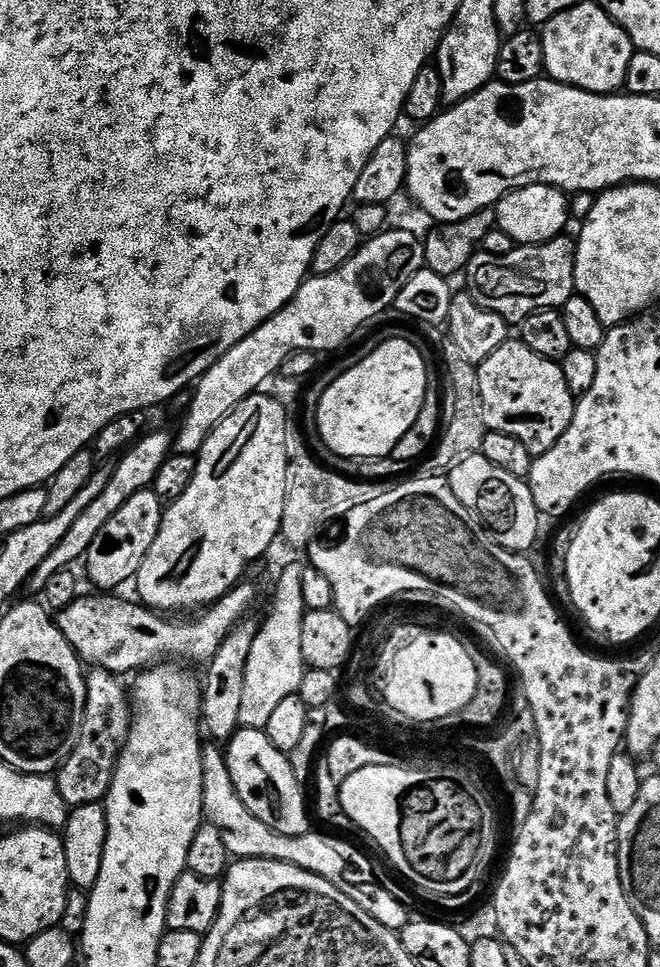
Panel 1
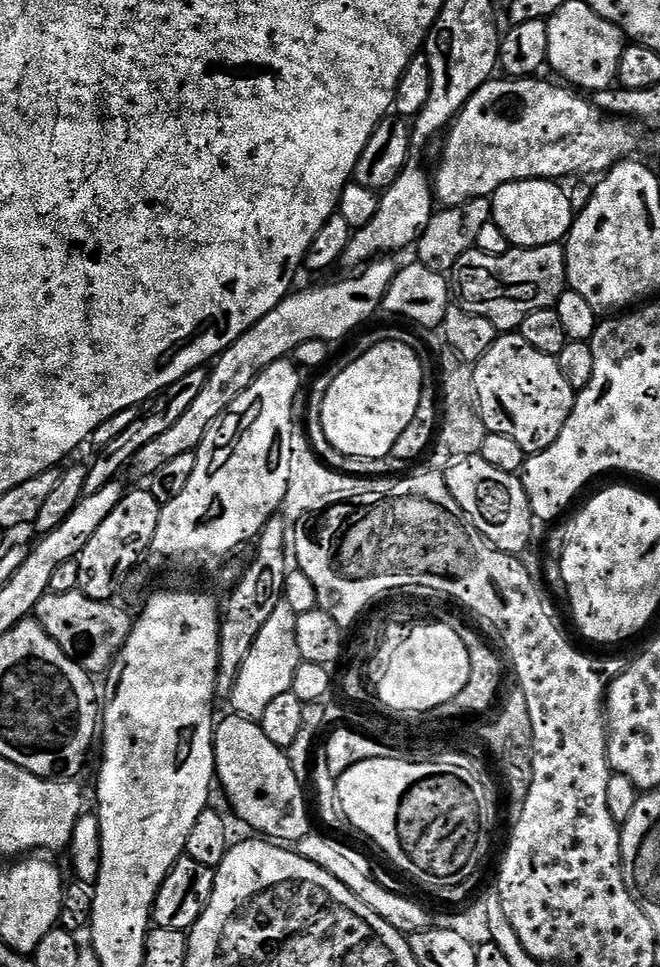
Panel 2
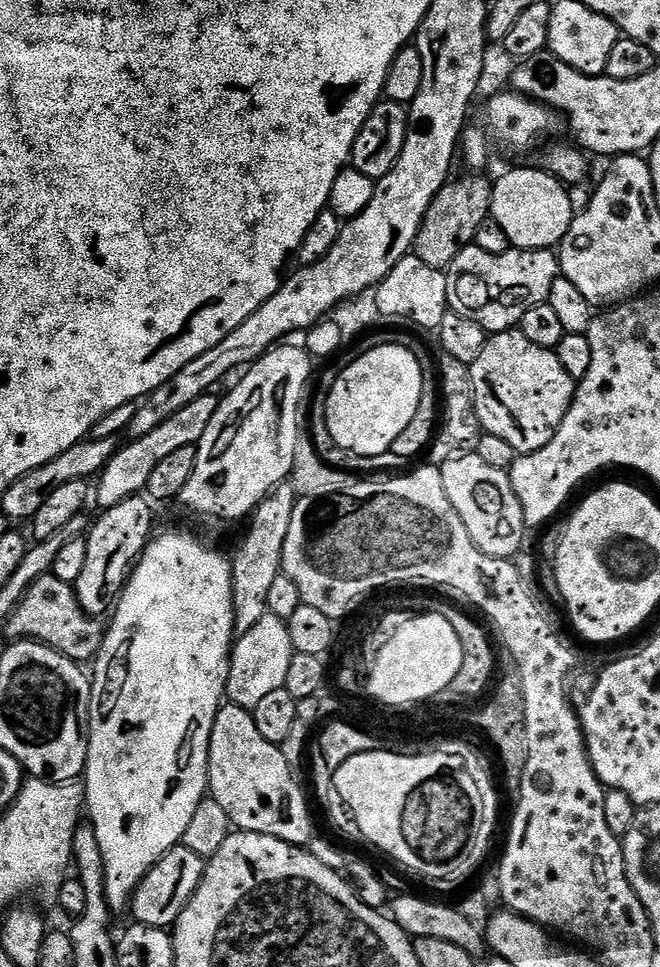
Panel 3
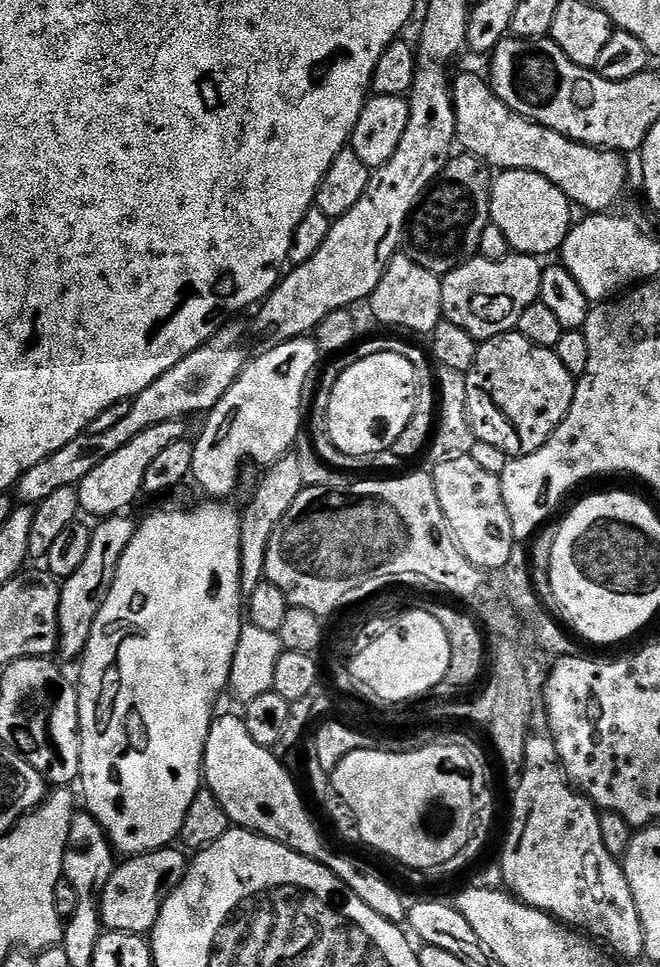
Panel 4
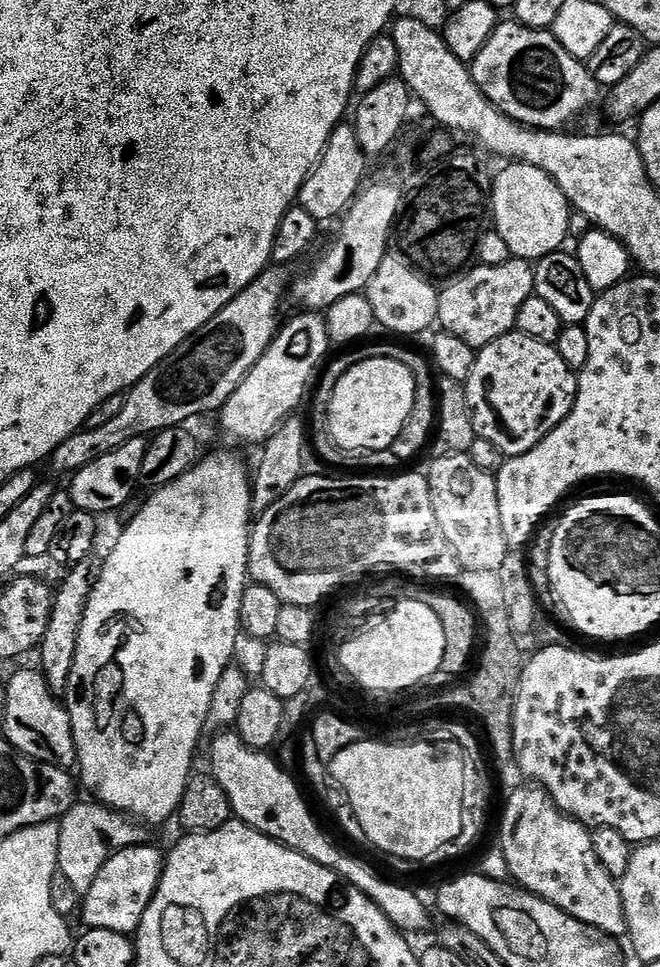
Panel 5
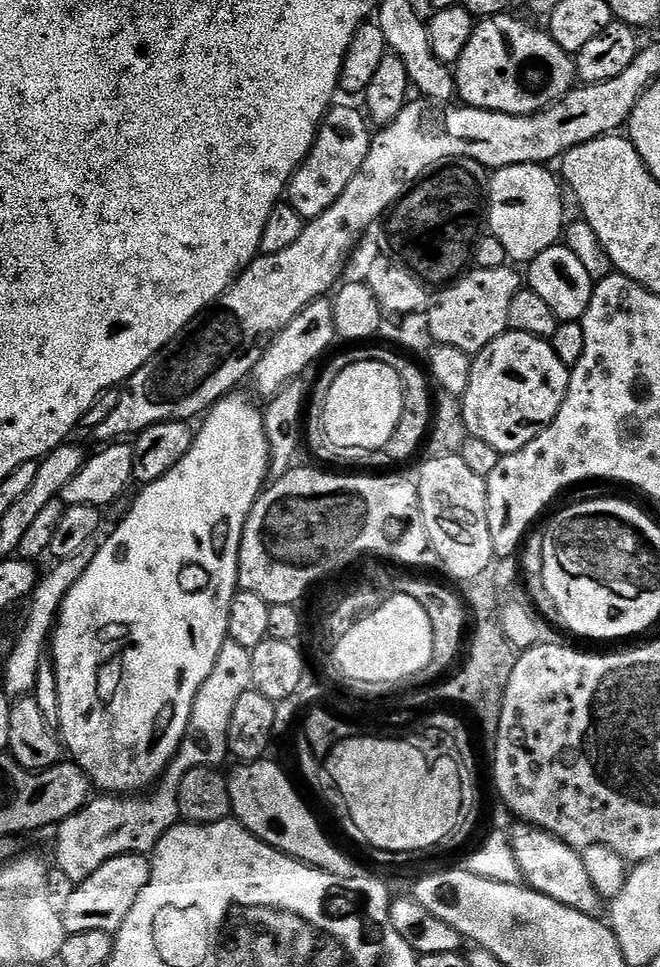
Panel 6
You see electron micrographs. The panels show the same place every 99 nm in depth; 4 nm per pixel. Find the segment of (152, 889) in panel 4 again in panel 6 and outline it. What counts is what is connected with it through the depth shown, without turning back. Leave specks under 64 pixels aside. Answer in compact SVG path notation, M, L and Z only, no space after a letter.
M144 854L110 858L106 866L98 866L98 870L90 874L90 878L76 886L66 910L60 913L65 933L69 936L90 930L116 933L122 922L126 922L126 914L134 910L134 902L138 902L138 894L142 894L142 890L148 885L151 873L149 857Z

